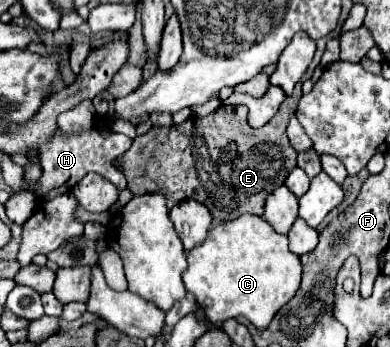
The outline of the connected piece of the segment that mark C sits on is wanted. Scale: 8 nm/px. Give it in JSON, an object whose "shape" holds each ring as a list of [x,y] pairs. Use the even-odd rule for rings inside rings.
{"shape":[[[242,215],[210,229],[206,241],[188,253],[184,287],[202,305],[212,323],[224,323],[230,317],[246,317],[258,329],[266,329],[274,315],[296,295],[302,279],[298,255],[310,253],[318,245],[318,231],[298,219],[286,235],[280,235],[264,217]]]}

